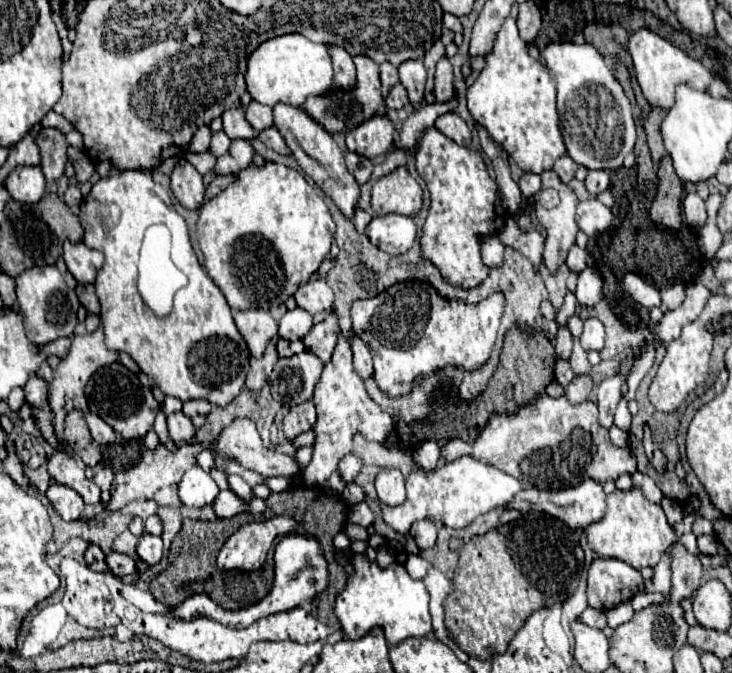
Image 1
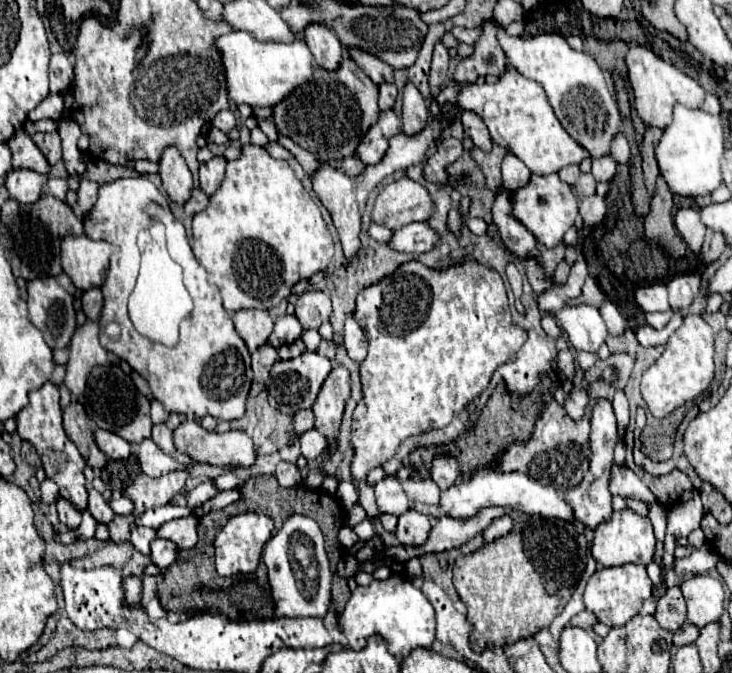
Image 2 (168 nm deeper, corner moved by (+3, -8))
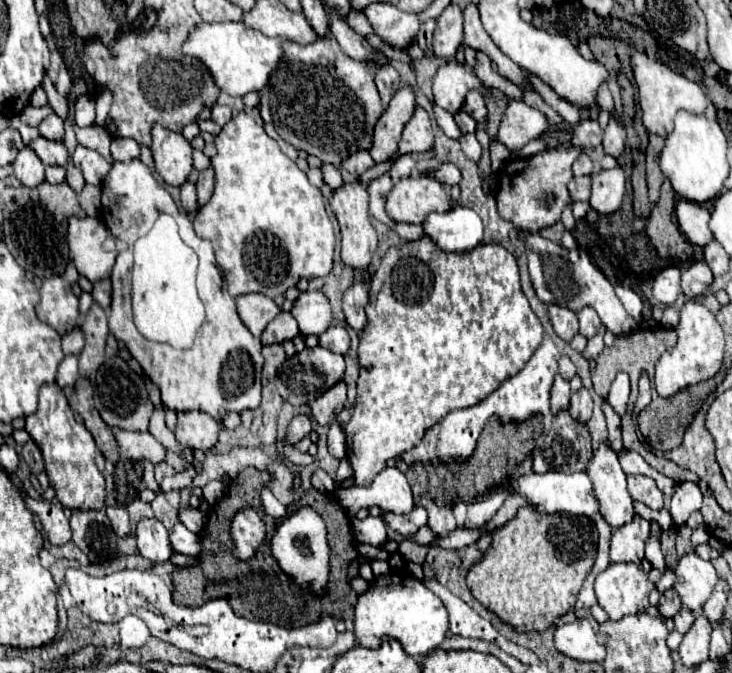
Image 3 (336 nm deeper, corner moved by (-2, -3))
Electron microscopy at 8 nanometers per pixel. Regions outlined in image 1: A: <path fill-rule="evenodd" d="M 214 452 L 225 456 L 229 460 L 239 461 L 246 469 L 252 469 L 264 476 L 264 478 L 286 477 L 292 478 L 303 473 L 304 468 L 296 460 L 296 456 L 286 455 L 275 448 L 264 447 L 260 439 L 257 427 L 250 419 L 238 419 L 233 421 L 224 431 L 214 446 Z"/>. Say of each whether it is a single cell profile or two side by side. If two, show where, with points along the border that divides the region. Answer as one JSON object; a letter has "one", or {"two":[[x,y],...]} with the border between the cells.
{"A":"one"}

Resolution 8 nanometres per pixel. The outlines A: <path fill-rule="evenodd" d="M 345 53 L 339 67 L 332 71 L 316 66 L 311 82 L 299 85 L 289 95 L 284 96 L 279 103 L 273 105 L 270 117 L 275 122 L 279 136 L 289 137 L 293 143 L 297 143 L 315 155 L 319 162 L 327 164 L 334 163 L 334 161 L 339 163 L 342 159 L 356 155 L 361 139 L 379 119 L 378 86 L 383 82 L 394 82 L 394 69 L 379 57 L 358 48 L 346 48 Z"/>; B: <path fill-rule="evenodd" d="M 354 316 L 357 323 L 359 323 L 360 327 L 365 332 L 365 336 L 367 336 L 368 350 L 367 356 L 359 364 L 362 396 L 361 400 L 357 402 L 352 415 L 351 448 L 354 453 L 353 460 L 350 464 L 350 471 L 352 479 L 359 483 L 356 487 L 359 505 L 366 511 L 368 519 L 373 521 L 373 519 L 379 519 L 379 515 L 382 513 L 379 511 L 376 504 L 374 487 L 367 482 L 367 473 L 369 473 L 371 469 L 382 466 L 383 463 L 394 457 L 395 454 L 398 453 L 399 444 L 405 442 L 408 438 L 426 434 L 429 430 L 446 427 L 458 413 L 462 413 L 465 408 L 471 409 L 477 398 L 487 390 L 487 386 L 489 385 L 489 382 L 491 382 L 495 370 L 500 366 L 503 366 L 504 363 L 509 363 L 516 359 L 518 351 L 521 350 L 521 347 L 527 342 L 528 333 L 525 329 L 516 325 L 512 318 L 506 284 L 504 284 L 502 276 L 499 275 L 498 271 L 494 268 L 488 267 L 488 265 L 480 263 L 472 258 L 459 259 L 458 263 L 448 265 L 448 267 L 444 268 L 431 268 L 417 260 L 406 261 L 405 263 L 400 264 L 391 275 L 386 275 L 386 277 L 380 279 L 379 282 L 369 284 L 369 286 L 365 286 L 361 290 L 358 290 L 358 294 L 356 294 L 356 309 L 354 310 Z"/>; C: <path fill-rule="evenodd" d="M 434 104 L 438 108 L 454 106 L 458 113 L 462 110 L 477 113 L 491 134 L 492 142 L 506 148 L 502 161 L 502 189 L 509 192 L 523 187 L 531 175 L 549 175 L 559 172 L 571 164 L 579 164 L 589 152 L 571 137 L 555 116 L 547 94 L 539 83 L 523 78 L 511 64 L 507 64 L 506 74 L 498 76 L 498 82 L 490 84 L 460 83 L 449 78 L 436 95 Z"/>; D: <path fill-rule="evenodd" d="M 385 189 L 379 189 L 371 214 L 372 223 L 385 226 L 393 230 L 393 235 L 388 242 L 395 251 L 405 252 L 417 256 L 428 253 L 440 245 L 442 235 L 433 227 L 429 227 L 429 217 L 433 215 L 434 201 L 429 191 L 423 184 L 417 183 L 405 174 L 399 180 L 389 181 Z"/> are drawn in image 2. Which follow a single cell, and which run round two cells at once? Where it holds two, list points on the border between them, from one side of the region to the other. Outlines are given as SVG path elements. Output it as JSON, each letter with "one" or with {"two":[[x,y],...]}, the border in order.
{"A":{"two":[[346,54],[361,70],[378,85]]},"B":"one","C":{"two":[[507,149],[520,159],[532,173]]},"D":{"two":[[426,222],[409,222],[393,230]]}}

